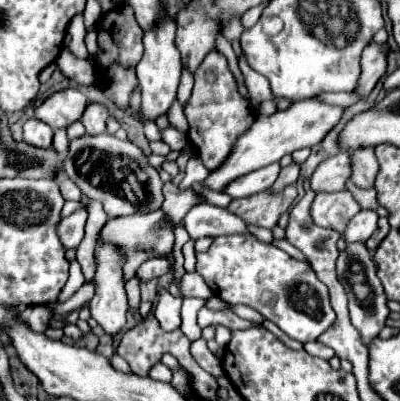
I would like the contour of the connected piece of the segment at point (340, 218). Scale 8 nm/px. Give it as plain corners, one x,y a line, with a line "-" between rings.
339,190
339,192
331,192
331,194
317,194
311,206
311,216
315,220
317,226
323,228
331,228
335,232
339,232
341,238
337,243
338,250
342,252
346,248
343,239
345,228
349,224
349,220
359,212
359,204
355,202
355,198
351,196
349,190

